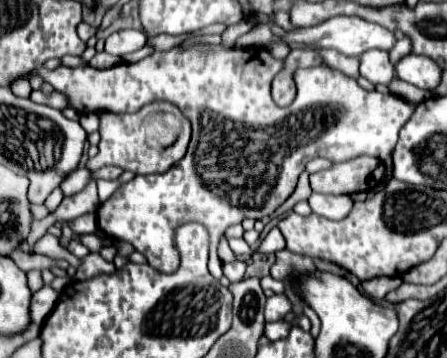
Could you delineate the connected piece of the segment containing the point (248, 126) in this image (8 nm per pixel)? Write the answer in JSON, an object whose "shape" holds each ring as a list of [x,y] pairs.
{"shape":[[[197,44],[189,50],[169,50],[169,52],[155,52],[135,64],[117,64],[111,68],[67,68],[59,66],[57,70],[35,70],[35,74],[43,76],[55,90],[69,96],[69,104],[85,114],[85,112],[137,112],[141,106],[167,100],[179,106],[179,110],[191,120],[193,136],[189,142],[189,150],[183,160],[171,166],[165,174],[149,174],[149,176],[135,176],[131,182],[121,186],[113,198],[103,202],[97,210],[97,228],[107,236],[117,240],[125,240],[133,244],[137,252],[141,252],[147,262],[165,274],[175,272],[180,265],[179,254],[175,248],[175,230],[189,220],[203,222],[209,230],[211,250],[209,250],[209,272],[215,280],[221,280],[221,260],[217,254],[219,240],[223,232],[233,226],[241,224],[243,218],[261,220],[271,216],[295,190],[299,174],[305,170],[309,158],[323,156],[331,162],[351,160],[357,156],[375,156],[391,166],[391,154],[397,144],[397,134],[407,118],[413,116],[415,104],[395,96],[395,94],[381,94],[381,92],[367,92],[363,90],[353,78],[327,68],[305,68],[297,70],[295,84],[297,84],[297,98],[291,106],[279,108],[271,98],[271,80],[281,70],[281,62],[273,60],[265,48],[221,48],[211,44]]]}

